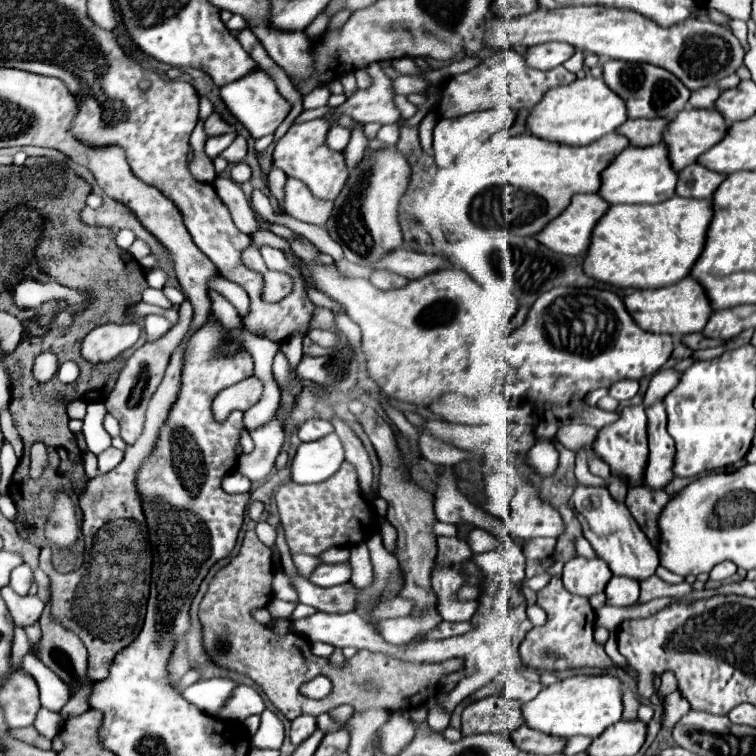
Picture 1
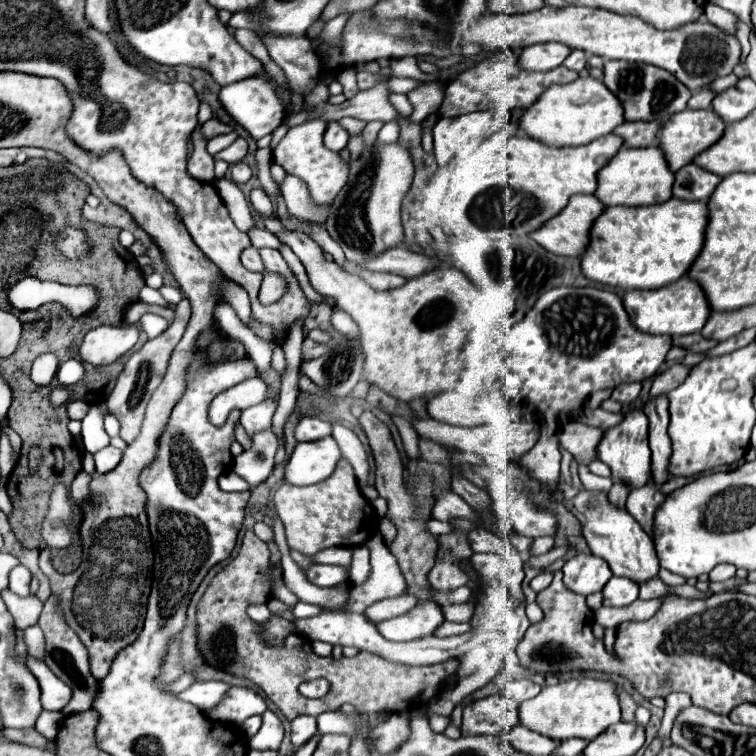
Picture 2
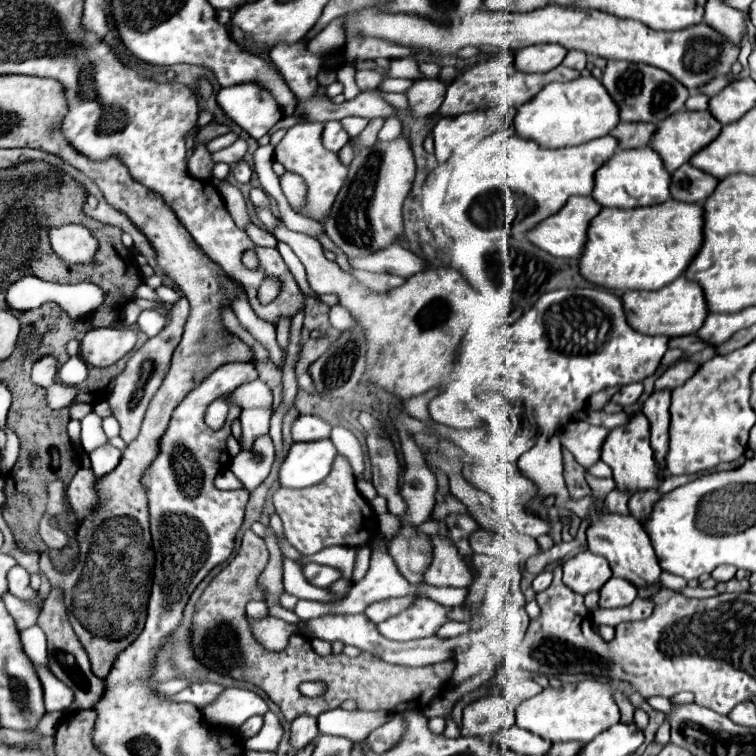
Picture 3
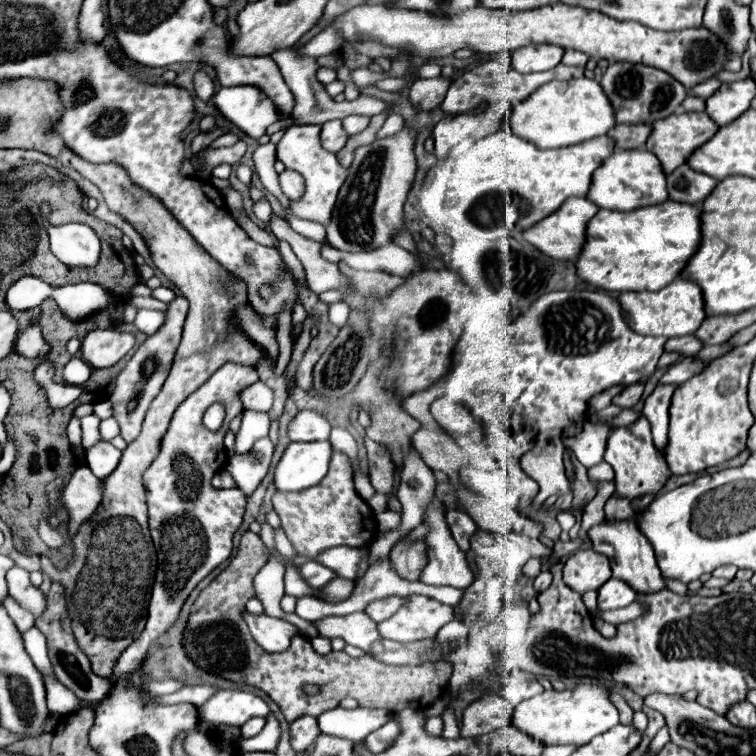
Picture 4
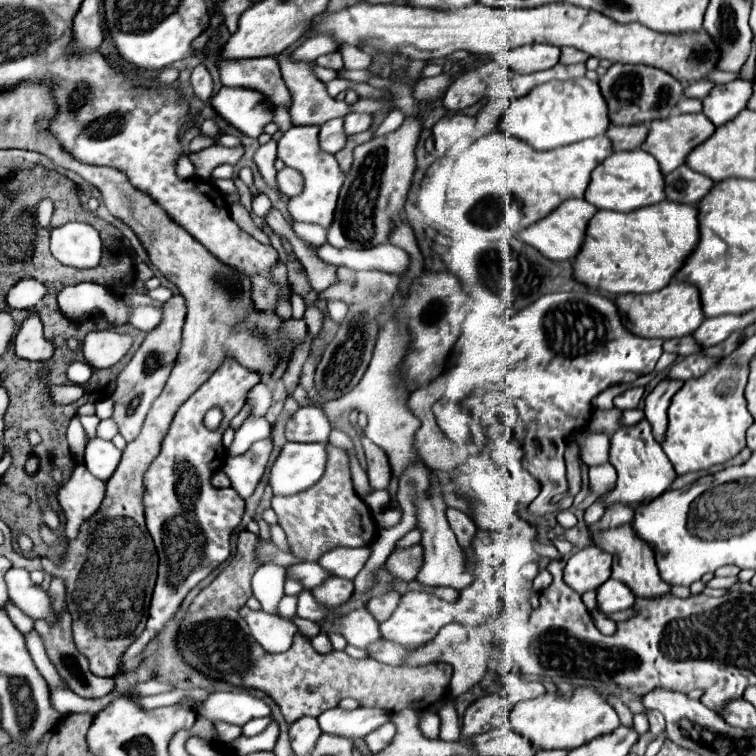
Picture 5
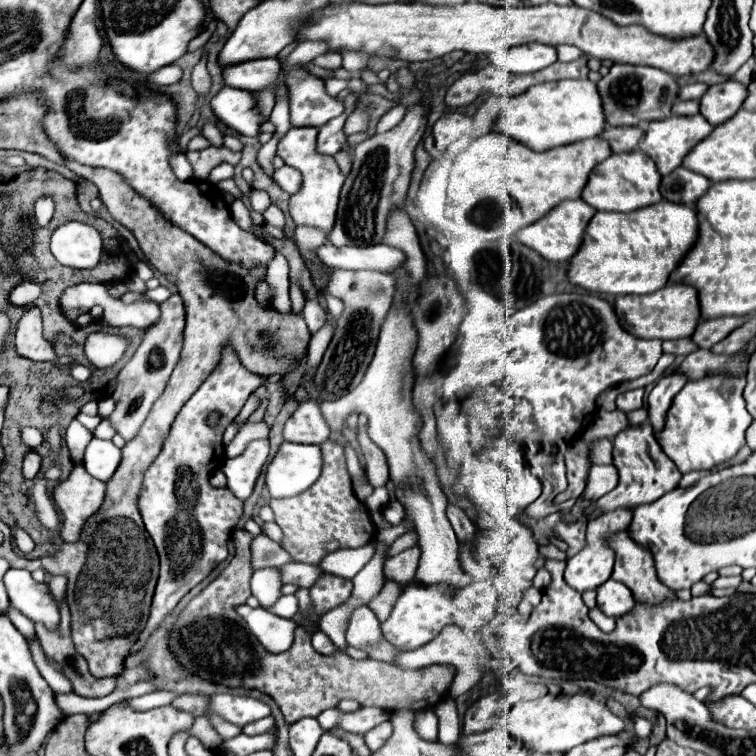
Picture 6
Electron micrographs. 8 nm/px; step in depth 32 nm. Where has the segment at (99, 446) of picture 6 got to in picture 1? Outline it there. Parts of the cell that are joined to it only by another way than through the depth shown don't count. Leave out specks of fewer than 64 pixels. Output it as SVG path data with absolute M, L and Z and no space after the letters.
M108 448L108 450L104 450L102 454L98 454L96 456L98 458L98 472L100 474L104 474L104 472L110 472L110 470L114 470L120 462L122 462L122 458L124 458L124 452L122 450L118 450L118 448Z

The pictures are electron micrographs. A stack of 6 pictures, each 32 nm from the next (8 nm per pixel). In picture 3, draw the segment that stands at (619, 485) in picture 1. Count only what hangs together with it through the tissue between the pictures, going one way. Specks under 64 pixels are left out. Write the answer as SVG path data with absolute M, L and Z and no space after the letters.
M612 490L612 492L608 494L604 506L606 506L606 512L608 512L608 514L630 516L630 510L628 510L628 494L624 494L624 492Z

